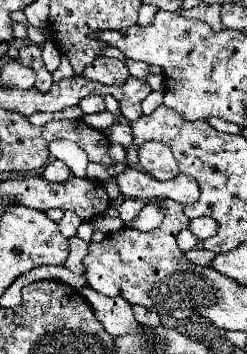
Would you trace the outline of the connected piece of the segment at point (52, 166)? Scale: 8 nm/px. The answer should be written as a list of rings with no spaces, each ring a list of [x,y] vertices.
[[[52,160],[52,162],[44,168],[42,176],[44,176],[46,180],[68,180],[68,178],[70,178],[70,170],[68,170],[68,166],[66,166],[64,162]]]

